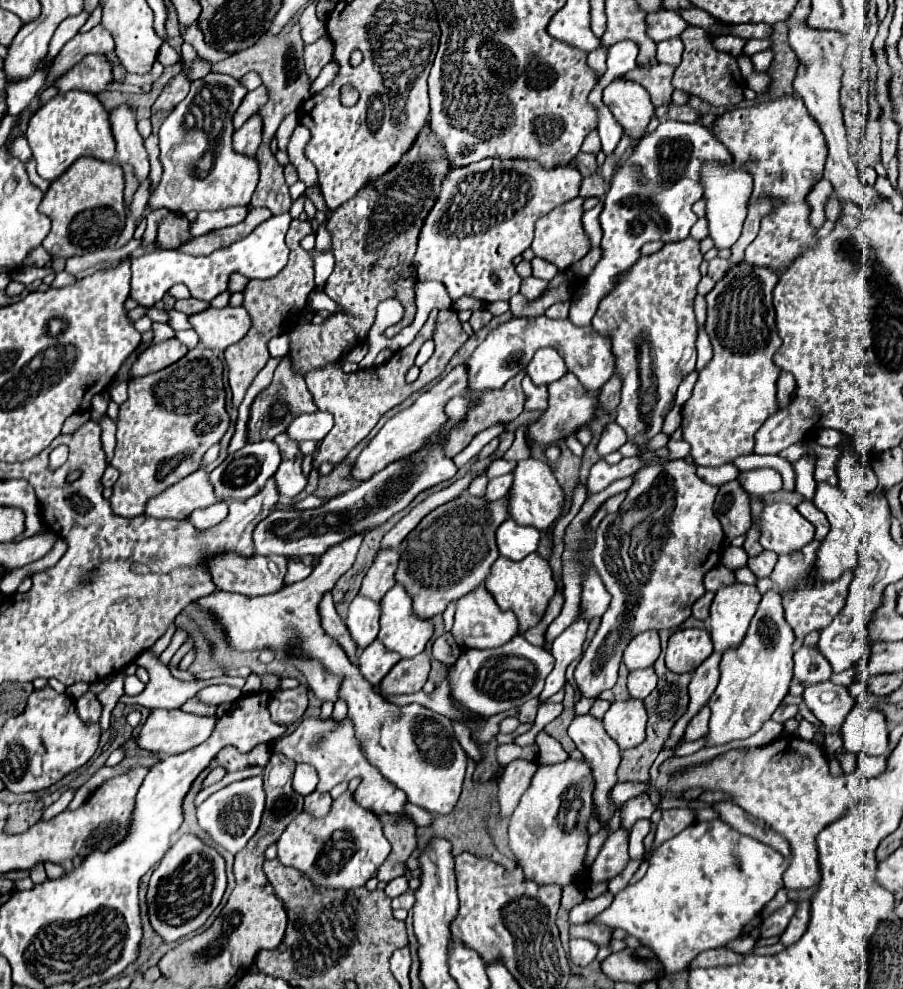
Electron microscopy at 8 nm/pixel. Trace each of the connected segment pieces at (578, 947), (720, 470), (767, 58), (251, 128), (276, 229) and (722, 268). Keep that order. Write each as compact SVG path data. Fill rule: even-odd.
M571 939L569 941L570 961L576 966L585 967L597 954L597 946L589 940Z
M723 464L723 466L715 466L715 468L697 468L697 476L713 486L723 486L731 480L735 480L739 476L739 470L733 464Z
M771 50L757 52L757 54L753 54L753 56L751 56L751 62L753 62L753 66L755 66L755 70L757 70L757 72L765 72L765 70L769 68L771 60L773 60L773 52L771 52Z
M255 114L245 122L245 126L239 132L233 134L233 150L247 156L255 156L259 144L261 144L261 118Z
M287 212L279 216L271 216L265 224L259 224L241 242L221 248L205 258L175 258L175 250L153 250L141 258L131 258L131 272L133 272L131 298L137 300L141 306L153 306L165 296L165 292L173 284L185 284L193 298L211 302L215 296L227 290L227 282L233 272L239 272L251 280L273 278L287 264L289 248L285 246L285 234L287 234L289 222L291 222L291 216Z
M713 258L713 260L709 262L709 276L711 276L713 280L721 280L721 276L725 276L725 272L729 272L729 268L731 268L731 264L729 264L727 260L723 260L723 258Z

